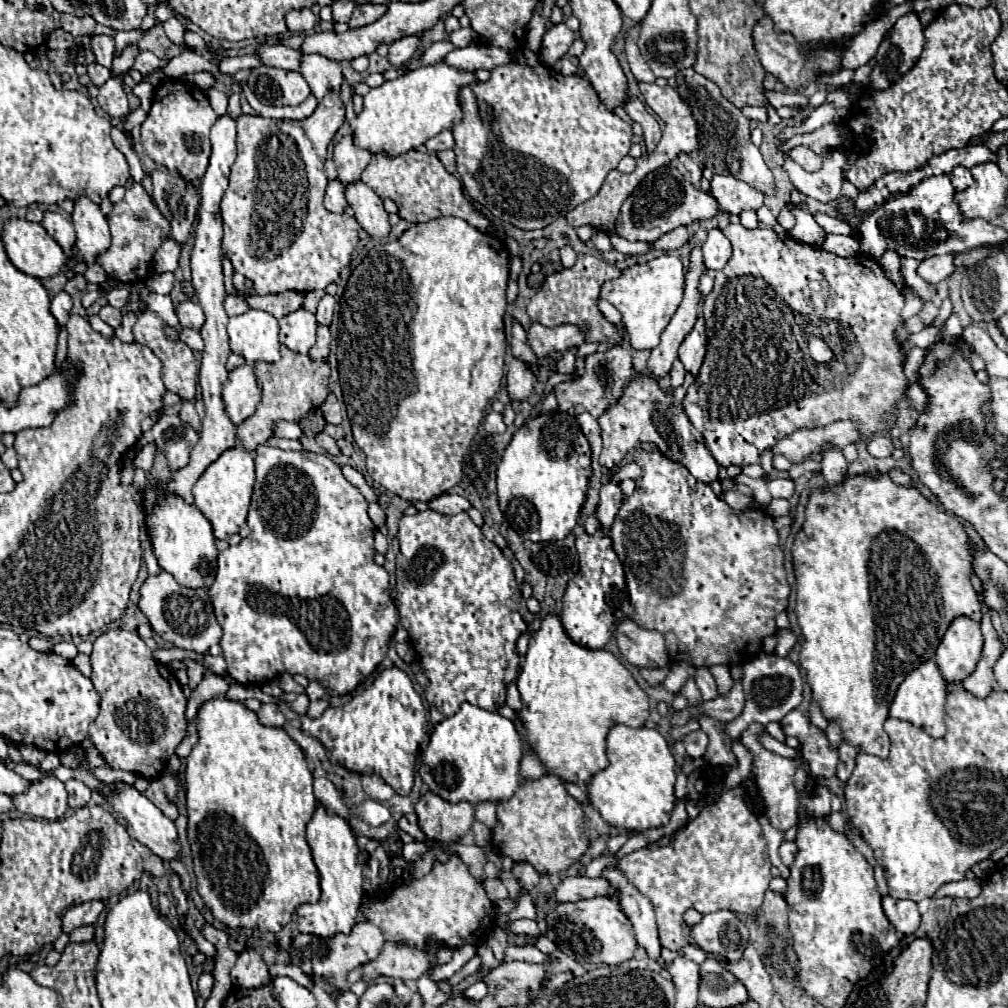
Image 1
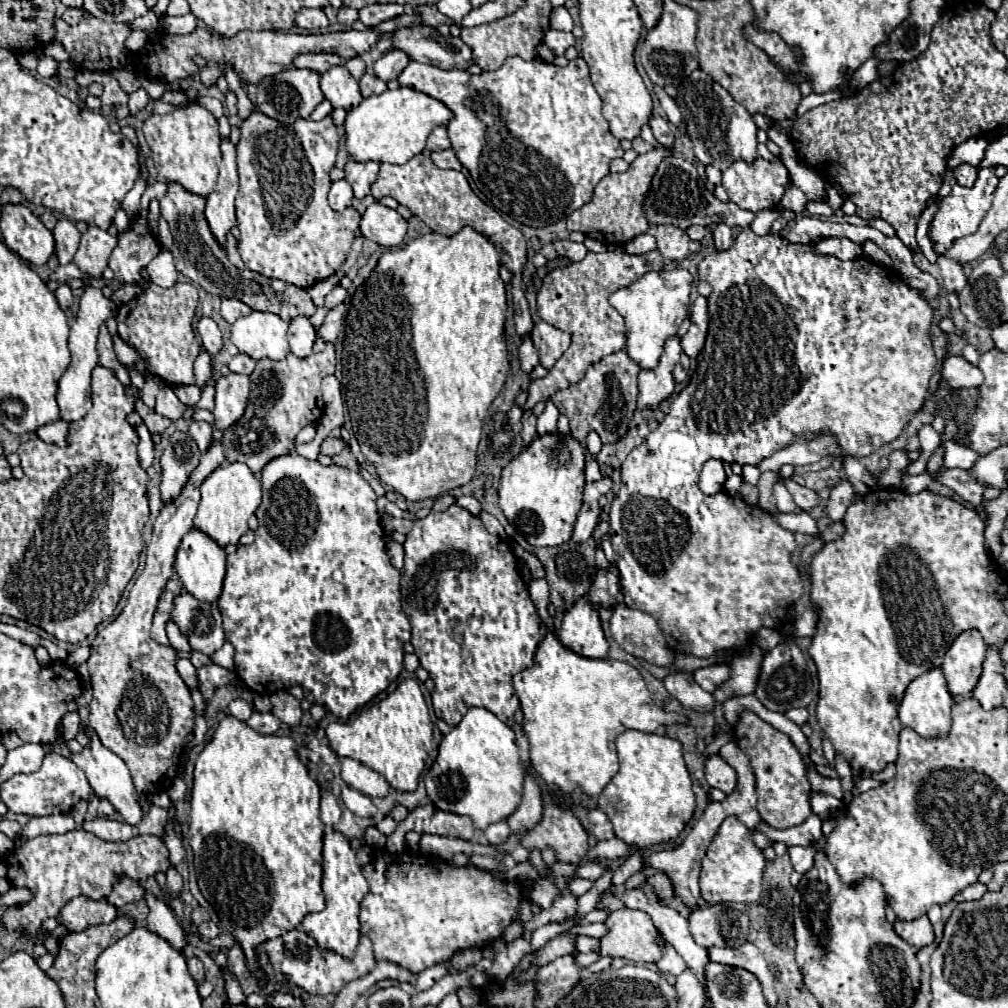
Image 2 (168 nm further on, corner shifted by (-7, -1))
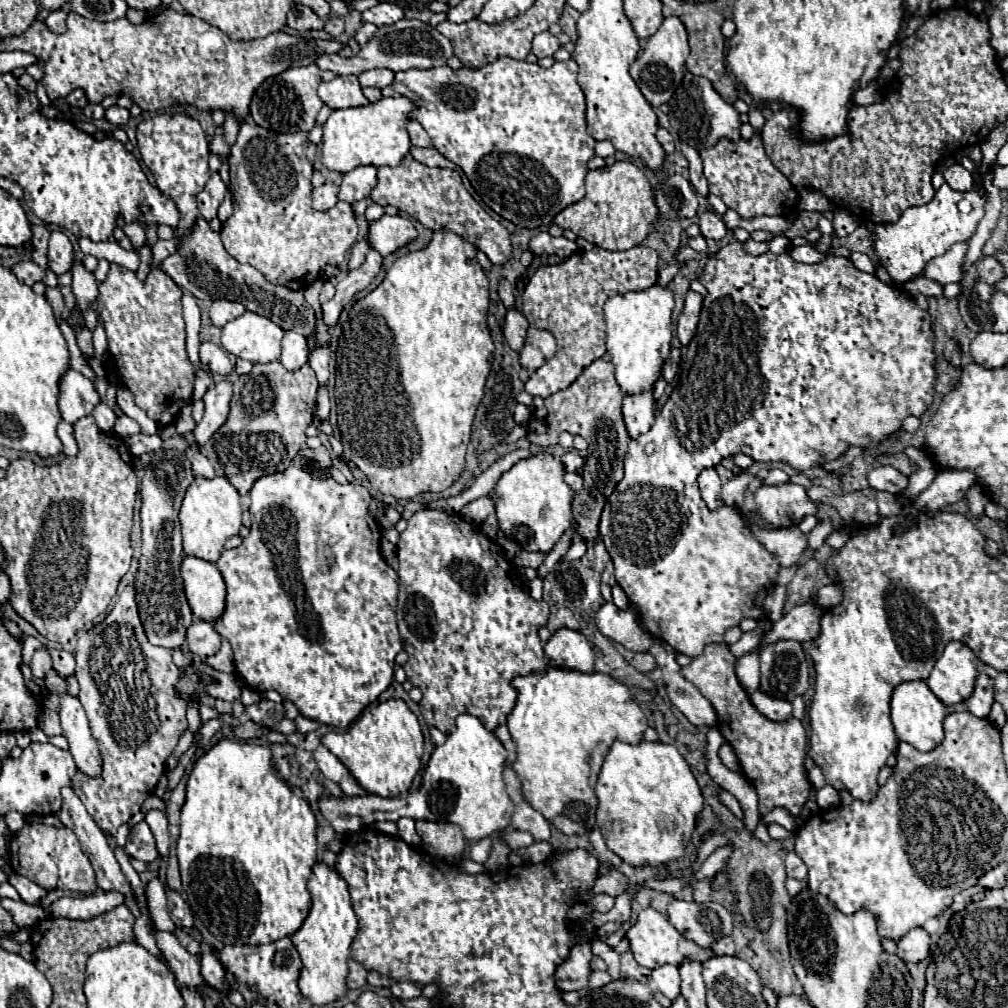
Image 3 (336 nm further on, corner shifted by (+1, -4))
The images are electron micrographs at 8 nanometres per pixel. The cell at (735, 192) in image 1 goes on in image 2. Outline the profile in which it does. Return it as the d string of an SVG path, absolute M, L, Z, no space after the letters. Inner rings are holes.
M757 159L753 165L749 163L733 163L729 169L723 171L723 187L729 195L729 199L739 205L745 211L759 211L759 209L777 209L779 201L785 193L785 185L789 181L789 173L785 169L785 165L781 163L781 159L777 159L775 163L769 163L765 159Z

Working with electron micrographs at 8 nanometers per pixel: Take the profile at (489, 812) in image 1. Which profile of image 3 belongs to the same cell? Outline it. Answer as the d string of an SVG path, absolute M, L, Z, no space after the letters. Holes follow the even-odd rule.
M483 838L479 840L471 850L469 850L469 856L473 862L479 862L483 864L487 858L489 858L489 850L491 850L491 838Z

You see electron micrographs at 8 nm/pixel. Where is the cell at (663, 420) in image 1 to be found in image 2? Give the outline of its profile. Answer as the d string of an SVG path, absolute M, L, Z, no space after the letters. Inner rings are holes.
M709 459L709 461L703 465L701 477L699 477L699 487L701 487L703 493L713 495L713 493L723 491L725 479L727 479L727 477L725 477L725 471L723 471L723 463L717 461L717 459Z

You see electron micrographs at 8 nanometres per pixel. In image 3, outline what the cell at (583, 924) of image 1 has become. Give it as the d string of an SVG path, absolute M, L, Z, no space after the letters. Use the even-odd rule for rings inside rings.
M645 908L637 922L627 930L625 934L631 942L631 952L635 956L635 960L645 966L645 968L657 968L661 964L673 964L673 966L681 966L685 960L697 960L697 962L705 962L713 956L713 950L711 948L701 948L697 944L693 944L691 940L685 940L685 936L681 936L671 924L669 920L659 914L657 910L653 908Z

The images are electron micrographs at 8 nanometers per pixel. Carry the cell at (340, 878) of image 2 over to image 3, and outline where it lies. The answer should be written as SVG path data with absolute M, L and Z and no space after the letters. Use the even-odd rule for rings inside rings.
M323 862L313 866L313 874L307 880L307 890L311 894L313 906L303 926L291 936L291 942L295 944L303 962L297 982L299 990L311 1004L323 1006L341 1000L347 994L347 960L351 954L351 942L357 934L357 916L351 908L347 882Z

